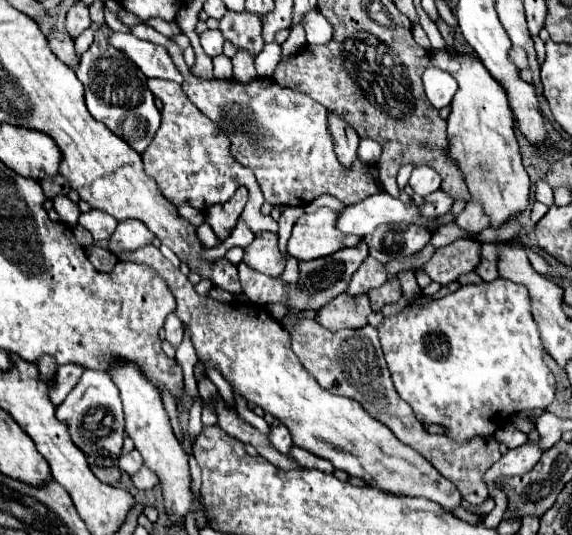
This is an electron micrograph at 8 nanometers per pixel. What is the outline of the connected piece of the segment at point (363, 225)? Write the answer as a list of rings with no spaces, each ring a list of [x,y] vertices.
[[[379,191],[361,203],[345,207],[345,211],[339,213],[337,229],[343,233],[367,235],[375,227],[385,223],[409,223],[409,225],[425,227],[427,231],[435,231],[437,221],[439,217],[421,215],[419,207],[413,201],[407,205],[401,199],[391,197],[385,191]]]

